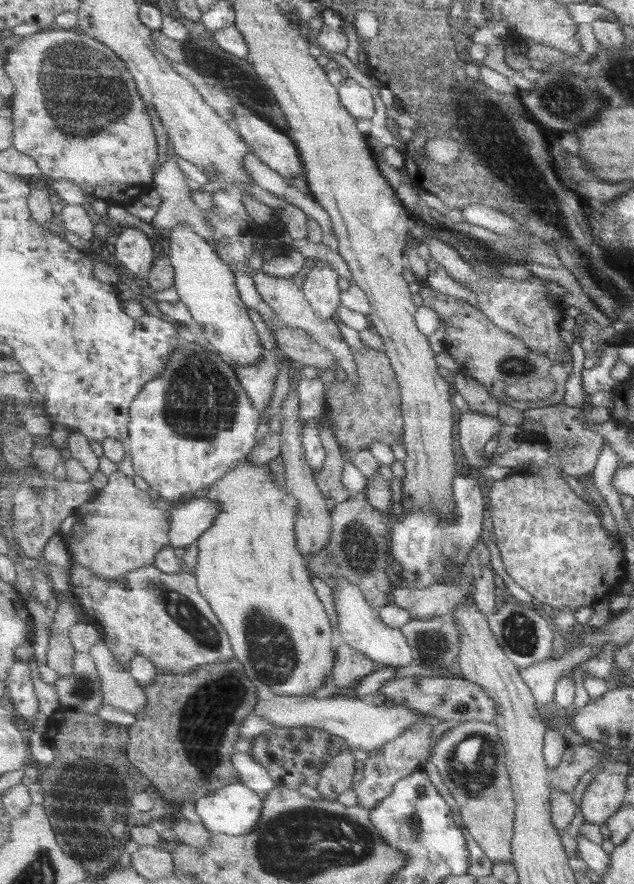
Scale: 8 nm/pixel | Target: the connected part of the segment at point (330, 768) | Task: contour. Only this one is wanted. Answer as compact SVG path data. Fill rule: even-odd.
M346 744L343 750L335 754L326 768L320 772L321 779L316 789L330 801L337 801L344 792L348 792L354 786L358 760L352 754L352 749Z

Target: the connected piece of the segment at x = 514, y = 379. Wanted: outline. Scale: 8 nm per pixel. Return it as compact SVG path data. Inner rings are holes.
M426 282L422 283L420 293L424 297L424 305L437 310L440 313L441 322L446 324L447 335L444 344L446 349L450 350L451 356L460 364L460 372L483 384L500 403L525 412L530 409L557 405L566 400L564 396L566 396L566 384L568 384L570 370L564 363L552 360L548 354L536 352L527 345L524 339L504 330L503 327L488 318L488 315L484 314L484 311L474 302L445 295L436 291ZM546 378L550 378L557 384L554 394L548 398L538 401L518 401L506 395L506 388L510 388L510 386L537 382Z

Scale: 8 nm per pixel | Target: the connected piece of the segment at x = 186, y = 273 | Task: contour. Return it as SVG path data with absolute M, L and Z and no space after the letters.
M178 226L171 232L170 257L175 266L175 287L179 290L183 301L190 307L195 320L205 329L210 343L224 356L234 359L239 365L259 365L266 354L267 348L260 338L256 323L249 313L237 283L237 271L220 255L219 251L207 238L201 237L192 230L192 226Z

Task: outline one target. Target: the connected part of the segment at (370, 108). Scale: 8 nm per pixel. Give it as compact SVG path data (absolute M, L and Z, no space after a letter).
M348 77L344 80L344 85L339 88L343 104L348 111L359 121L371 121L376 116L376 100L374 94L358 84L354 78Z

